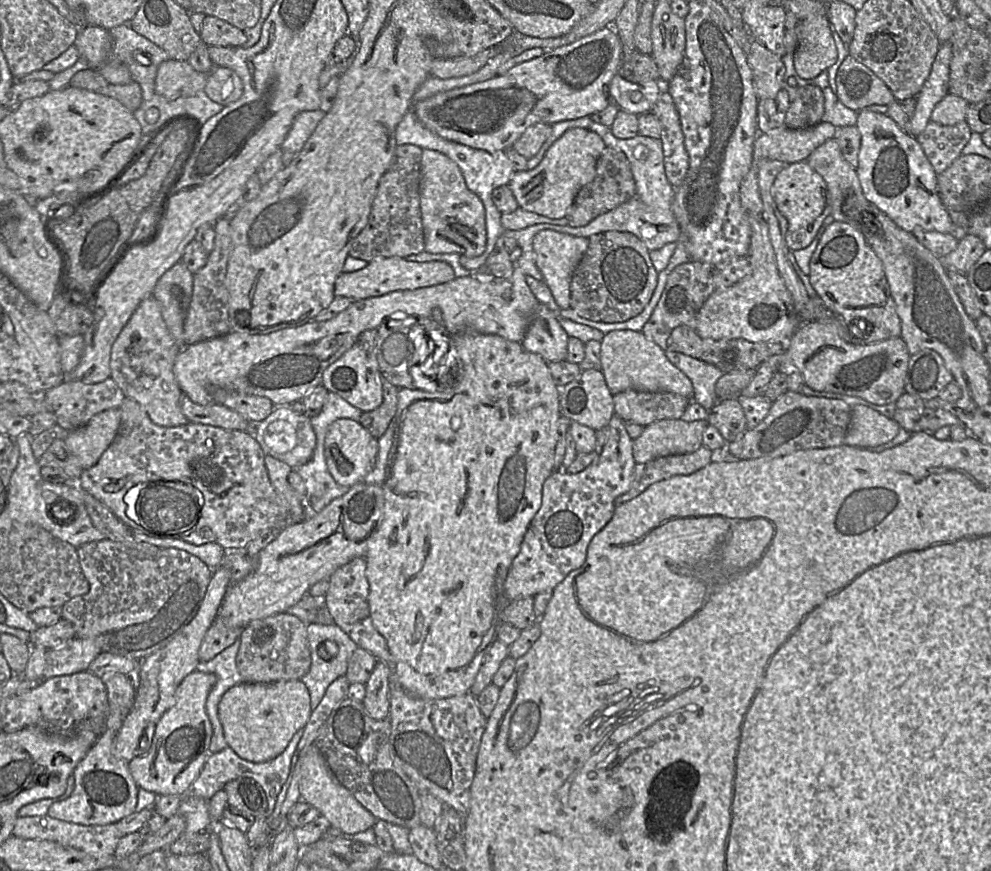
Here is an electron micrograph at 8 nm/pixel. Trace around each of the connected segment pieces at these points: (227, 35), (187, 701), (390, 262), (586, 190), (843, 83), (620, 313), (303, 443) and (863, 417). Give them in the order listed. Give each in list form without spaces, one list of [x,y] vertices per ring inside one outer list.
[[[214,16],[203,19],[199,34],[207,46],[239,47],[245,46],[247,42],[243,30]]]
[[[194,671],[178,684],[175,702],[157,722],[149,750],[127,762],[139,789],[157,796],[184,795],[190,792],[193,782],[212,753],[210,743],[213,728],[207,719],[206,702],[216,682],[215,674]]]
[[[401,257],[390,258],[374,258],[368,262],[368,265],[355,272],[342,272],[336,279],[334,284],[334,294],[339,297],[351,298],[354,301],[362,300],[370,297],[382,296],[384,294],[400,291],[414,290],[434,286],[446,282],[450,282],[456,278],[453,268],[442,261],[431,262],[411,262]]]
[[[606,147],[597,160],[594,178],[579,190],[570,206],[565,216],[568,220],[567,225],[585,226],[598,216],[627,202],[633,197],[635,191],[635,181],[627,156],[622,151]]]
[[[851,56],[838,68],[835,94],[845,107],[856,112],[873,105],[889,106],[895,101],[883,80]]]
[[[607,231],[592,235],[583,257],[575,268],[570,283],[570,309],[579,316],[604,323],[625,322],[639,315],[650,302],[658,281],[658,272],[649,257],[649,250],[635,235]]]
[[[276,407],[265,420],[255,424],[253,436],[266,455],[294,469],[307,463],[316,447],[317,438],[310,418],[306,414],[297,413],[285,407]]]
[[[864,405],[852,407],[850,424],[844,444],[860,448],[874,448],[893,440],[900,425],[892,418]]]

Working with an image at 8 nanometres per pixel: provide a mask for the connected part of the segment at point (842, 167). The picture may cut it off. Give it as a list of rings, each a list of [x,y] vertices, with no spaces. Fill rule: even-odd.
[[[835,138],[817,147],[806,159],[807,164],[816,171],[827,184],[831,216],[840,222],[853,224],[843,212],[842,204],[848,190],[861,191],[856,168],[842,156]]]

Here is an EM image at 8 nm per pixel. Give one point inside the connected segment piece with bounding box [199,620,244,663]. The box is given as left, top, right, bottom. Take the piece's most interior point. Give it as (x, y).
(219, 636)

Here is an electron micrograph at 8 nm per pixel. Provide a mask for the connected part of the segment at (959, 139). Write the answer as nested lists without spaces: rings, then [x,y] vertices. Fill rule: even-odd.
[[[965,120],[955,125],[942,125],[930,121],[916,139],[939,175],[962,155],[962,150],[972,133]]]

